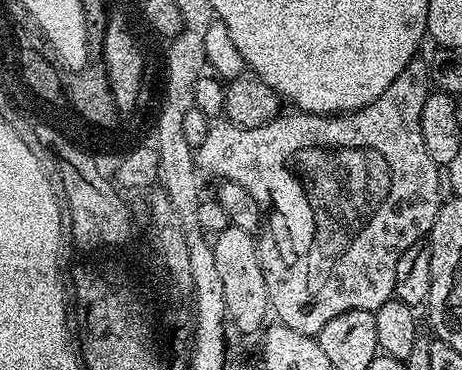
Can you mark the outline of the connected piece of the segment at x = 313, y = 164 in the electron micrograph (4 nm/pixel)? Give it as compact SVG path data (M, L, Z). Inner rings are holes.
M416 59L408 63L405 71L385 87L385 91L371 105L355 109L351 113L336 113L324 115L321 113L301 113L298 111L284 112L261 127L242 129L240 125L232 125L223 119L212 124L209 135L205 135L205 143L194 150L196 166L204 174L212 173L215 179L241 183L253 199L257 199L260 211L263 212L265 233L267 238L261 241L261 260L265 287L267 288L267 303L272 314L277 316L278 324L293 327L293 331L301 331L305 335L315 337L329 323L329 319L337 319L345 311L374 311L381 303L392 300L395 296L395 276L397 275L397 259L409 251L418 241L424 240L430 234L435 216L439 213L441 196L439 197L439 181L441 185L441 169L429 159L429 151L425 151L425 139L421 139L421 107L425 107L425 99L433 89L433 77L429 72L426 60Z

